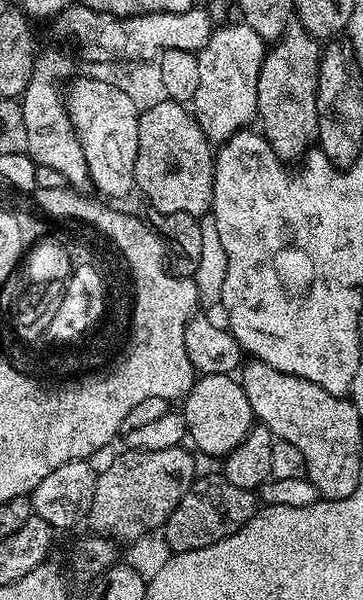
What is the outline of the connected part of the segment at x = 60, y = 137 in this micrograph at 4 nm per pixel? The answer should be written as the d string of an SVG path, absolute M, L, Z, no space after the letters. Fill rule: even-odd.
M46 50L37 55L34 60L32 80L26 93L20 99L24 128L28 132L26 153L38 166L52 168L58 172L71 187L82 188L90 182L90 169L84 156L84 148L80 148L80 140L74 131L72 120L66 112L63 91L58 91L58 82L66 78L74 70L74 62L62 50Z

